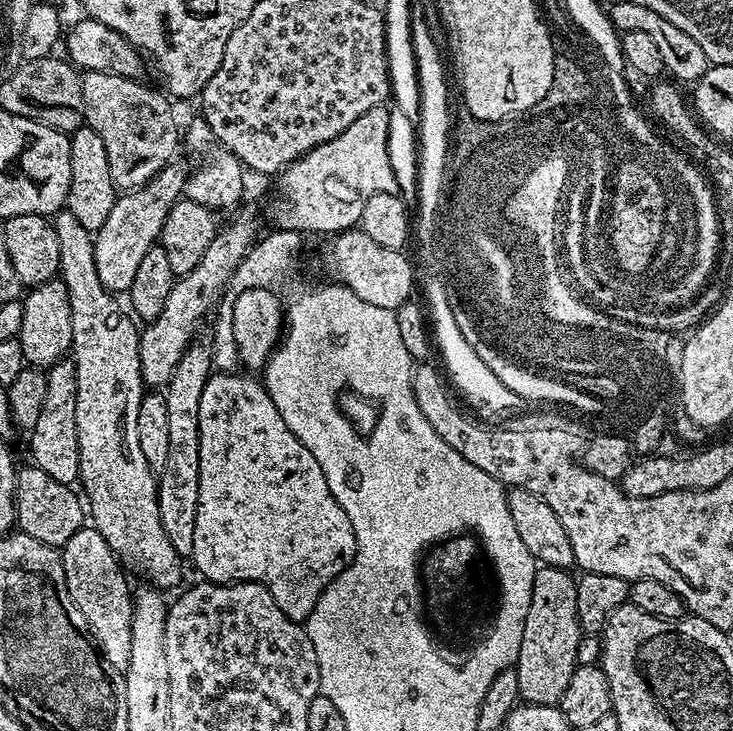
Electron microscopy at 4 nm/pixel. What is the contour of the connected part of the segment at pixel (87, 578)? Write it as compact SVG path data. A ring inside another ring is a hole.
M85 526L79 528L66 542L62 549L66 586L70 590L70 598L74 598L74 606L82 610L82 618L92 631L100 653L114 666L114 670L124 672L130 662L130 630L132 629L133 589L128 589L125 569L115 552L110 550L106 538L97 528Z

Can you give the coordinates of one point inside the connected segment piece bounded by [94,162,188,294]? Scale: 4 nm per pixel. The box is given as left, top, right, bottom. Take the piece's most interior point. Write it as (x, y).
(131, 229)

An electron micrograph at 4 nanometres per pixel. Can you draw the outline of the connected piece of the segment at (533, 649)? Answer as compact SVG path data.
M537 567L534 574L534 586L530 590L530 610L526 610L526 626L522 626L522 646L514 669L518 678L519 699L526 704L559 705L566 686L578 666L578 642L582 629L578 622L578 598L576 597L576 580L571 571L562 568Z

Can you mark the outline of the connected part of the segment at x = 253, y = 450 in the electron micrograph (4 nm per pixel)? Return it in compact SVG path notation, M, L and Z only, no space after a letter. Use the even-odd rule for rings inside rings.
M217 371L209 376L202 390L202 402L198 402L198 514L194 518L194 550L190 560L196 563L205 581L235 584L245 580L266 586L286 618L304 622L322 590L354 558L356 531L350 518L346 518L346 510L330 494L318 458L282 422L282 414L278 414L278 406L274 406L263 383L257 377L255 380L252 376L236 375Z

